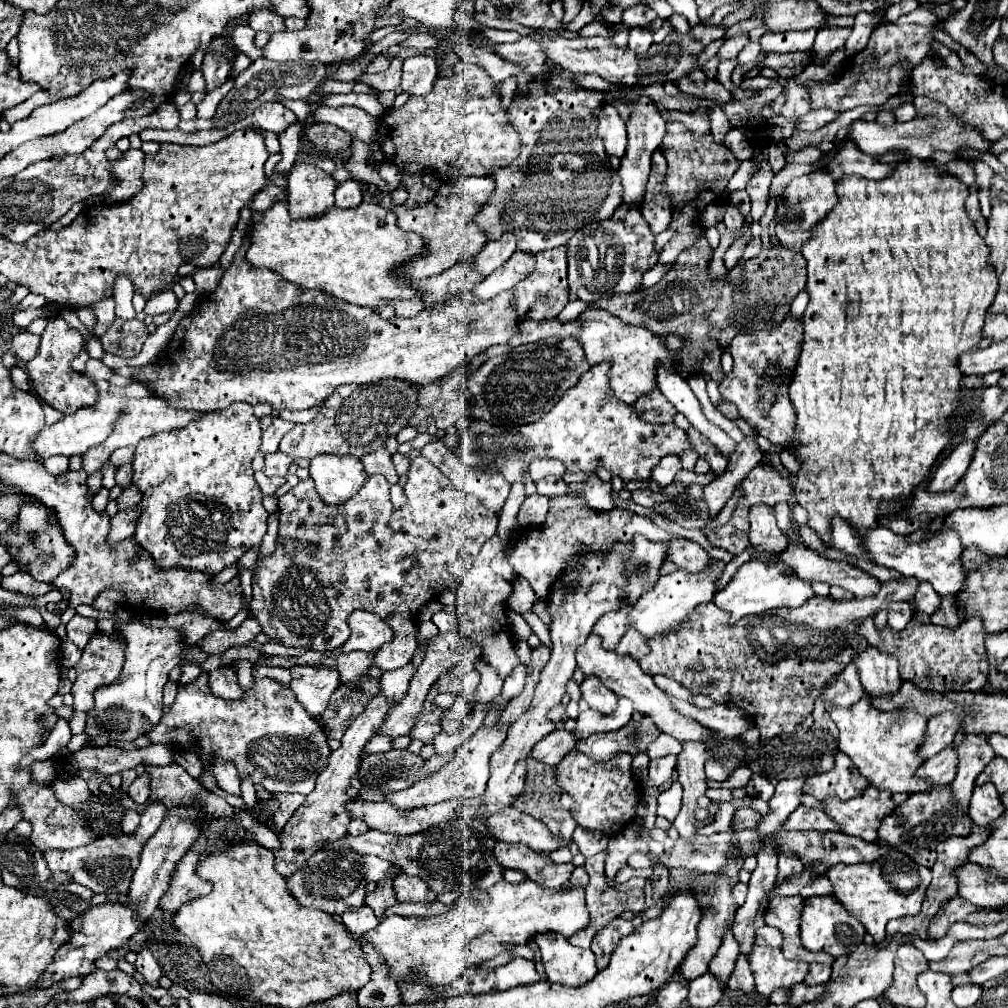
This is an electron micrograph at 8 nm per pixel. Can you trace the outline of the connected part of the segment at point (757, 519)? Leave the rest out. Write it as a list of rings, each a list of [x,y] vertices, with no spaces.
[[[756,505],[750,509],[750,545],[768,561],[776,559],[790,545],[788,537],[776,525],[772,507]]]

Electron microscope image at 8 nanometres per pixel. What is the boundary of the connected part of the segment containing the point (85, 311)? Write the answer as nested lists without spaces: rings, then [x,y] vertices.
[[[80,307],[80,309],[76,309],[76,315],[78,315],[78,319],[86,325],[88,331],[94,329],[94,325],[96,325],[96,317],[94,317],[94,313],[90,311],[90,307]]]

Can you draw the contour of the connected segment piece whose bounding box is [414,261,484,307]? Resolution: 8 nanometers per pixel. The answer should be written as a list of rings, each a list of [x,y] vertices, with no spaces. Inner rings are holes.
[[[460,261],[438,275],[420,279],[414,287],[420,291],[424,305],[430,307],[430,303],[442,303],[442,299],[456,295],[458,291],[472,291],[478,283],[482,283],[482,279],[484,277],[472,269],[470,261]]]

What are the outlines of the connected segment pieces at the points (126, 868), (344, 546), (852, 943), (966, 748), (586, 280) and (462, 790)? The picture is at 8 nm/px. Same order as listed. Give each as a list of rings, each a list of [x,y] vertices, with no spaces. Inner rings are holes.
[[[152,803],[144,809],[140,827],[134,835],[108,835],[104,839],[96,839],[94,843],[86,847],[78,847],[72,851],[46,851],[44,857],[48,861],[50,871],[66,871],[68,875],[74,875],[74,881],[92,889],[94,893],[128,893],[132,873],[138,867],[138,855],[142,851],[142,843],[160,827],[162,815],[166,815],[166,807],[162,803]]]
[[[422,455],[412,461],[408,483],[404,487],[406,505],[402,509],[394,509],[388,487],[390,485],[386,483],[386,479],[382,479],[382,475],[370,475],[364,487],[352,499],[342,505],[328,505],[316,493],[314,481],[306,479],[278,499],[280,531],[276,549],[260,561],[252,577],[254,591],[250,601],[252,617],[262,625],[262,631],[268,637],[278,639],[288,647],[304,647],[320,653],[336,649],[350,637],[350,627],[346,623],[348,615],[356,609],[364,609],[376,613],[394,629],[394,641],[376,651],[374,663],[382,669],[398,669],[412,661],[412,655],[418,647],[416,619],[420,607],[432,597],[436,599],[444,587],[450,587],[452,583],[460,583],[464,579],[484,541],[496,535],[498,513],[486,511],[486,507],[482,507],[482,503],[478,503],[474,495],[458,491],[450,483],[450,479]],[[282,537],[312,545],[316,547],[316,551],[300,551],[290,555],[284,547]]]
[[[830,895],[804,899],[804,909],[800,917],[800,939],[808,951],[826,951],[832,957],[846,957],[850,955],[850,951],[854,951],[854,947],[858,947],[858,943],[862,943],[864,933],[866,929],[862,927],[862,923],[848,915],[838,899]]]
[[[966,735],[966,739],[956,747],[956,751],[960,763],[956,779],[952,781],[952,789],[958,807],[962,807],[962,811],[968,811],[974,781],[984,771],[984,767],[996,757],[996,753],[988,743],[988,735]]]
[[[620,203],[620,207],[614,211],[614,215],[600,223],[590,223],[588,227],[580,229],[570,241],[568,241],[568,281],[570,291],[582,299],[582,301],[598,301],[612,297],[616,293],[632,293],[642,287],[642,275],[652,269],[658,263],[658,253],[654,251],[654,235],[646,223],[646,219],[640,213],[640,207],[636,203]]]
[[[496,719],[492,725],[480,725],[480,731],[476,731],[466,743],[462,743],[452,759],[438,771],[434,771],[430,777],[418,781],[416,785],[412,785],[410,789],[398,791],[398,793],[386,793],[386,801],[396,803],[396,807],[426,807],[432,803],[440,803],[440,801],[448,801],[448,799],[466,799],[466,797],[474,797],[480,795],[482,789],[486,789],[486,781],[488,781],[488,761],[490,755],[502,745],[502,741],[506,739],[504,735],[504,721]]]

